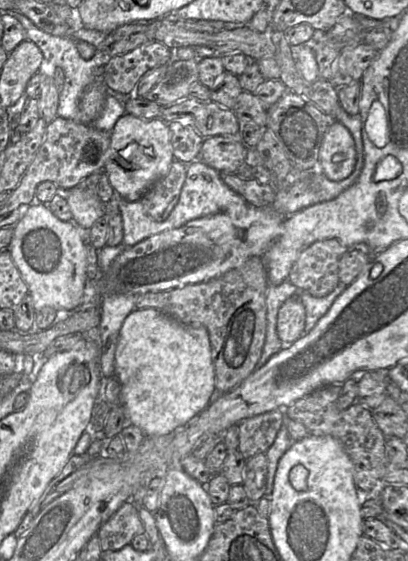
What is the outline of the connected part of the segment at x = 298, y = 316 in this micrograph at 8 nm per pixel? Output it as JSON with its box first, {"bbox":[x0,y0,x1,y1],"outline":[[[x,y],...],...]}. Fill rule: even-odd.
{"bbox":[276,297,305,345],"outline":[[[298,297],[288,299],[277,314],[276,331],[284,345],[290,345],[304,334],[305,307]]]}

